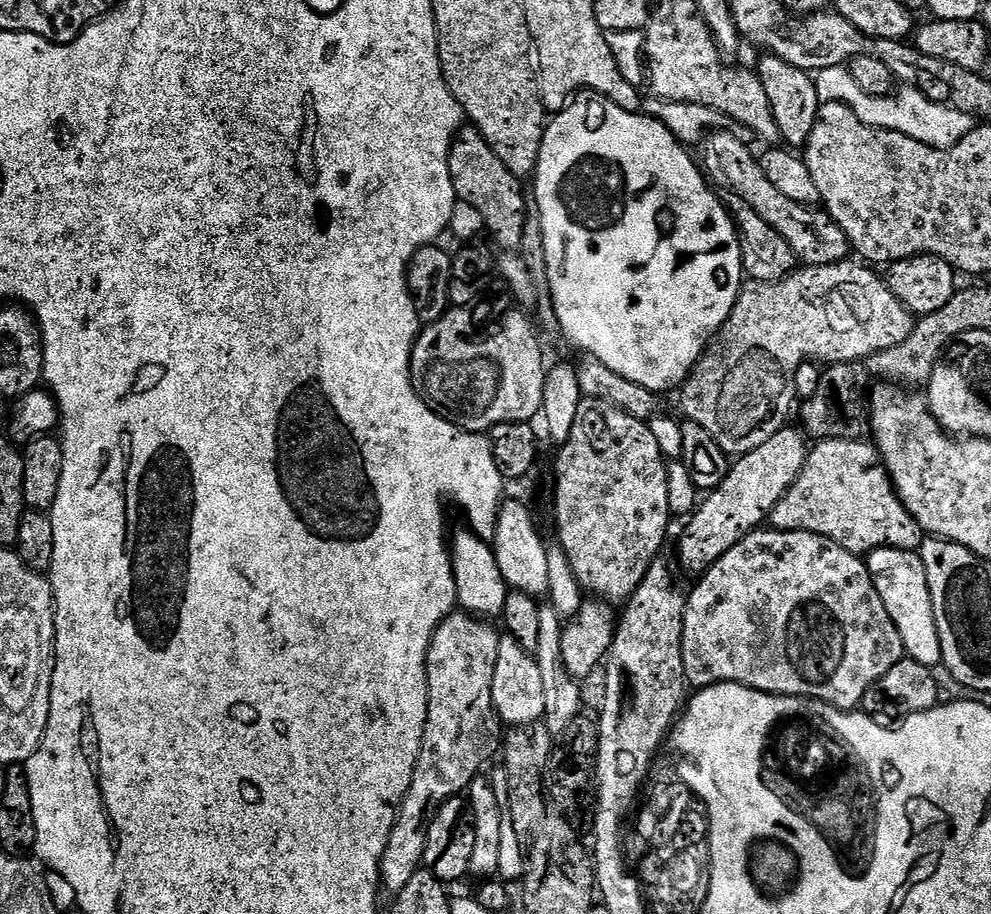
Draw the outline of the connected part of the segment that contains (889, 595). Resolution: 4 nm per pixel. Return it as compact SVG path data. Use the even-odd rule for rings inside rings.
M879 548L868 553L866 563L870 578L878 590L878 598L882 598L882 606L886 606L886 614L890 614L894 626L898 626L898 634L902 634L907 659L935 669L942 661L942 642L938 642L930 582L926 582L926 566L922 566L919 551Z

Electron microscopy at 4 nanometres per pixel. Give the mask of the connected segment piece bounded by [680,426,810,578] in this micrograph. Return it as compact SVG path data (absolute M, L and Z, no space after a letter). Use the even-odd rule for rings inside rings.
M799 427L780 428L762 446L739 457L729 467L724 481L707 493L708 501L705 504L703 501L692 513L680 536L680 564L693 572L693 577L703 576L726 550L742 542L742 538L757 531L771 517L774 506L790 490L806 462L810 448L804 445L804 440L805 433Z

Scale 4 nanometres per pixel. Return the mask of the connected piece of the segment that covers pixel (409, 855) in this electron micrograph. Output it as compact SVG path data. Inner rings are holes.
M454 610L444 619L444 621L436 627L436 632L432 636L432 641L428 647L428 663L426 664L426 674L428 675L428 717L426 718L426 726L422 734L422 746L418 750L418 762L414 766L414 778L410 782L410 790L406 790L406 794L400 800L400 809L396 812L396 821L390 830L390 838L386 842L386 850L380 859L380 883L383 891L389 894L401 892L406 886L406 882L410 882L410 878L414 878L414 874L421 871L424 862L424 851L426 850L426 838L430 826L434 822L436 812L446 803L450 798L467 793L469 786L472 785L473 780L481 775L480 772L492 759L497 759L498 753L502 748L502 721L497 716L494 710L494 702L492 701L492 687L494 686L494 666L498 662L498 646L500 645L501 633L495 632L491 628L487 619L473 616L471 612L463 610Z

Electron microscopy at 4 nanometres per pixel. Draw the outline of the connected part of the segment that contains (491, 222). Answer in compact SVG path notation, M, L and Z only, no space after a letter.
M465 126L457 132L448 151L450 178L456 191L456 199L470 202L478 214L482 214L484 232L492 235L492 240L500 250L519 249L522 242L522 230L526 228L526 214L529 201L524 200L524 188L521 177L510 174L506 166L490 150L486 138L480 131L471 126Z

